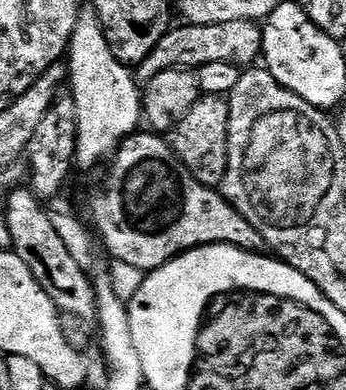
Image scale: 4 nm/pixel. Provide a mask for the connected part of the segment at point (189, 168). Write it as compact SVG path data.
M201 96L200 100L186 111L170 134L172 154L184 166L191 180L219 187L224 182L228 166L228 102L223 97Z

